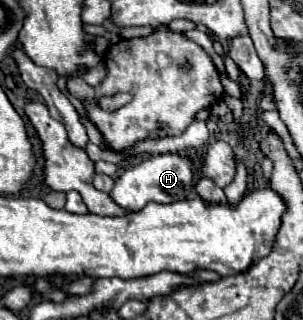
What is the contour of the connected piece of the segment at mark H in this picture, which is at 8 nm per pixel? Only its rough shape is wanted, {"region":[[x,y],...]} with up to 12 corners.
{"region":[[143,158],[111,190],[125,210],[193,194],[193,162]]}

